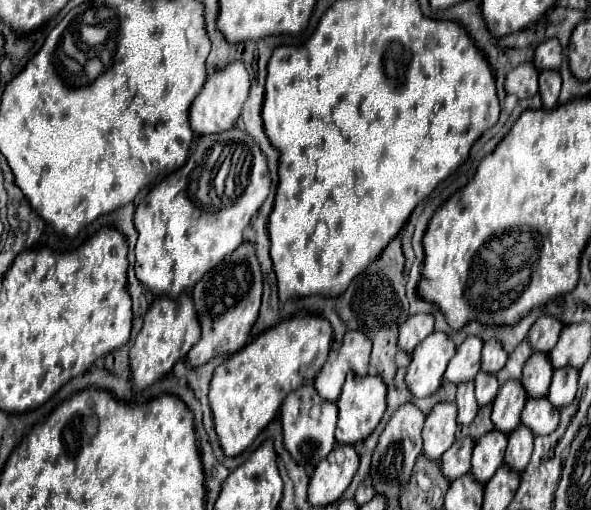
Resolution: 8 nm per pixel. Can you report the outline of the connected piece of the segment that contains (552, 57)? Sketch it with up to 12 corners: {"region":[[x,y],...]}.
{"region":[[559,39],[541,43],[535,51],[535,67],[559,69],[563,61]]}

